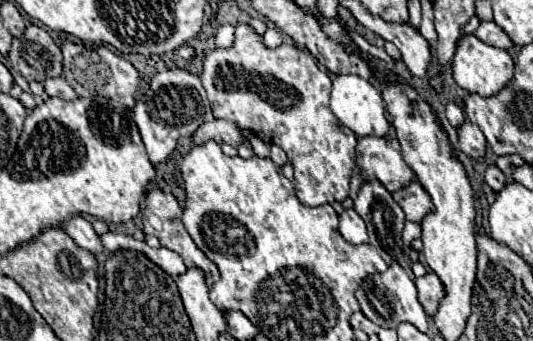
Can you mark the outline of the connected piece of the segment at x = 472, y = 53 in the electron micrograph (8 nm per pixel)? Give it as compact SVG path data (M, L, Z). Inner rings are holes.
M464 36L458 42L458 48L456 48L456 54L452 60L452 74L454 74L454 80L460 88L464 88L468 92L476 92L480 96L496 96L502 88L506 88L512 82L514 60L502 48L494 48L490 44L484 44L476 36Z

